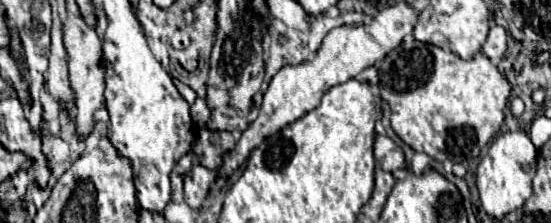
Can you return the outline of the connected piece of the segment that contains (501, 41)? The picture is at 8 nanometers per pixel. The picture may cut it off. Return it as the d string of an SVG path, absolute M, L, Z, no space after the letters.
M492 24L490 32L488 32L488 38L486 38L486 44L482 46L482 52L494 64L498 64L504 58L506 48L508 48L508 34L506 34L506 30L502 26L498 26L498 24Z

